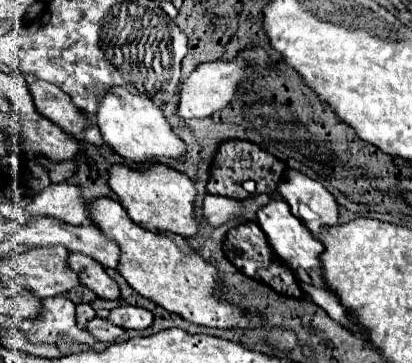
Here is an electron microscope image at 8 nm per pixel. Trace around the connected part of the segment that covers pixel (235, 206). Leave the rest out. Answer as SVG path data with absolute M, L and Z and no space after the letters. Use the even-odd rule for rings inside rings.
M208 194L202 202L202 214L210 226L220 226L226 220L242 214L242 202L226 198L226 196Z

